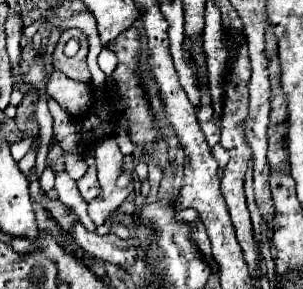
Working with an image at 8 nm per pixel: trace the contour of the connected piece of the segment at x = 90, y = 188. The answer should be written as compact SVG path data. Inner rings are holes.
M92 165L90 171L86 171L86 175L78 181L78 189L80 195L84 197L84 201L92 201L96 197L96 189L98 189L98 179L96 179L96 167Z

